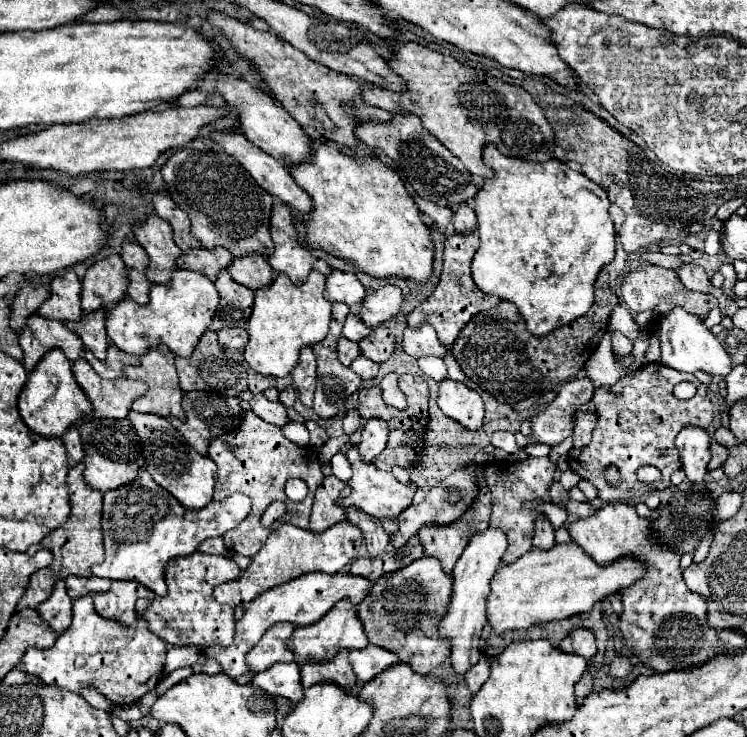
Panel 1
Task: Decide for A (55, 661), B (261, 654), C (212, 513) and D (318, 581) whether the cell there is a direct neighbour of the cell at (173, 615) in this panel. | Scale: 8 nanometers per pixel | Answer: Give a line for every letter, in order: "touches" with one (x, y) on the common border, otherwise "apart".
A: touches (152, 631)
B: apart
C: touches (165, 570)
D: touches (225, 645)

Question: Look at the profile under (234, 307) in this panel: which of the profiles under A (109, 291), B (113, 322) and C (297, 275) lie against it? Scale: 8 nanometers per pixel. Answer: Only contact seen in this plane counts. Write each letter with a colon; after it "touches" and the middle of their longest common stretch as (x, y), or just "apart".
A: apart
B: touches (218, 304)
C: apart

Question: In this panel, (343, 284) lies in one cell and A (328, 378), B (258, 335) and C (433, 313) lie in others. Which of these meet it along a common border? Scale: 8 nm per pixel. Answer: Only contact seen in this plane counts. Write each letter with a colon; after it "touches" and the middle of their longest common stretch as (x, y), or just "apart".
A: touches (343, 303)
B: touches (324, 291)
C: apart

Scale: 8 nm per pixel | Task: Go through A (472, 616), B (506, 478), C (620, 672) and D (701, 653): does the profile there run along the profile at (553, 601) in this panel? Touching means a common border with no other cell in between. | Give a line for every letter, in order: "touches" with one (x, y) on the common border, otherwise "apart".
A: touches (488, 594)
B: touches (516, 559)
C: apart
D: touches (612, 563)

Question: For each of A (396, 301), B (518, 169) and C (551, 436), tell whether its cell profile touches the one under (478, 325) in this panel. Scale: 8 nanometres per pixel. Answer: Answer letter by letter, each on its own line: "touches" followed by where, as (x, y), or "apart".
A: apart
B: touches (559, 326)
C: touches (568, 381)

